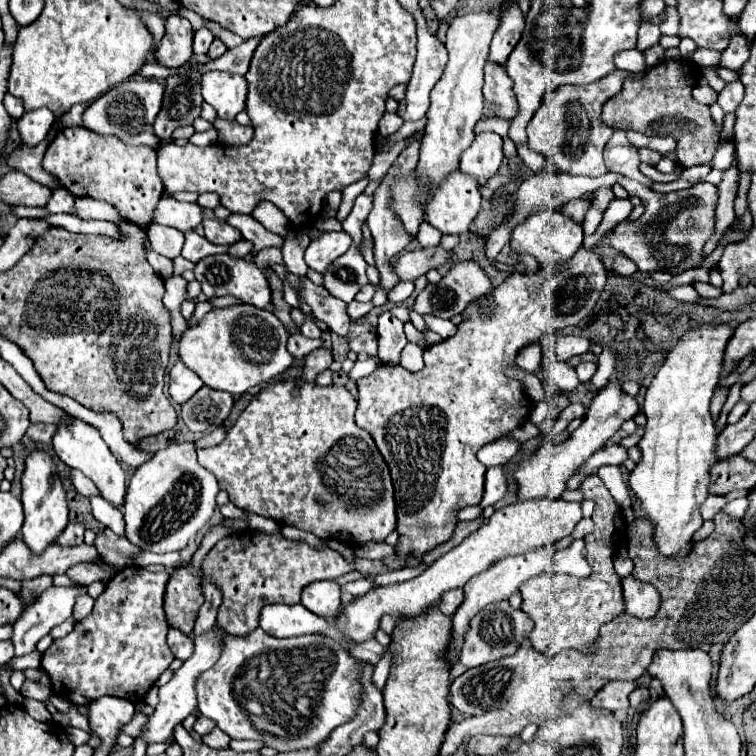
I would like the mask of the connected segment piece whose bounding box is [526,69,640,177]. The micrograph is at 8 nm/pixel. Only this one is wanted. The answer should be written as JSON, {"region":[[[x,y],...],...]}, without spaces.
{"region":[[[614,71],[604,81],[596,81],[596,85],[564,85],[552,93],[546,95],[546,101],[540,105],[540,109],[534,113],[532,121],[528,123],[528,145],[532,151],[542,153],[560,173],[570,175],[586,175],[586,177],[600,177],[608,169],[602,159],[604,145],[612,137],[614,129],[610,129],[600,119],[602,105],[614,97],[622,89],[624,77],[640,77],[630,75],[626,71]]]}

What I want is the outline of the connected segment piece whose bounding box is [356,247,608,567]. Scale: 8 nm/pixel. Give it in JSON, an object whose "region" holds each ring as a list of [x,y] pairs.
{"region":[[[580,247],[576,257],[560,265],[544,265],[538,273],[512,273],[500,287],[492,291],[496,303],[494,315],[482,315],[478,301],[466,313],[468,319],[460,323],[458,333],[446,341],[424,349],[424,369],[410,373],[404,367],[380,365],[372,375],[358,379],[358,409],[356,423],[366,429],[378,445],[394,481],[396,499],[396,531],[400,535],[394,545],[396,555],[406,559],[406,567],[424,565],[420,561],[428,551],[452,539],[458,525],[458,511],[466,505],[478,505],[484,493],[486,467],[476,459],[476,453],[486,443],[500,439],[526,421],[532,411],[532,401],[524,395],[524,387],[504,375],[506,367],[514,365],[516,353],[546,333],[556,333],[564,327],[576,325],[594,309],[608,271],[596,251]]]}

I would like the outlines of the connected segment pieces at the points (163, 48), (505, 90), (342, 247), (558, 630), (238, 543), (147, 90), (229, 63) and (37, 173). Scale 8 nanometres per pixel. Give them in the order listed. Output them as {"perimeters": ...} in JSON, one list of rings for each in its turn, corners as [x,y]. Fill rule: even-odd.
{"perimeters":[[[[178,15],[166,19],[166,33],[158,45],[156,61],[164,67],[182,67],[192,59],[194,31],[190,21]]],[[[488,65],[484,69],[484,109],[482,113],[486,117],[498,117],[512,121],[518,115],[518,103],[516,95],[512,91],[512,79],[508,77],[506,69],[500,69],[500,65]]],[[[326,231],[320,239],[314,239],[306,253],[304,253],[304,261],[310,269],[318,271],[318,273],[326,273],[328,265],[338,259],[340,255],[344,255],[350,247],[350,237],[348,233],[334,233],[334,231]]],[[[590,475],[580,489],[584,491],[586,499],[592,499],[596,503],[592,515],[596,529],[586,537],[586,561],[592,565],[592,575],[586,579],[578,579],[572,575],[536,577],[536,581],[528,581],[528,585],[520,589],[522,611],[534,621],[534,629],[528,635],[528,641],[536,651],[540,651],[546,657],[552,657],[564,649],[590,653],[596,639],[600,637],[600,627],[624,613],[620,577],[612,567],[612,555],[624,539],[626,525],[620,517],[616,501],[612,499],[610,491],[598,475]]],[[[240,531],[218,541],[208,557],[202,561],[202,577],[212,577],[224,593],[224,601],[218,611],[218,625],[230,633],[244,637],[258,627],[258,617],[264,605],[300,603],[300,593],[306,585],[324,579],[336,579],[350,571],[360,571],[362,575],[378,575],[392,571],[382,561],[370,561],[354,557],[352,561],[344,559],[338,551],[322,547],[314,549],[306,541],[286,539],[284,535],[268,535],[260,531]]],[[[130,79],[102,97],[98,97],[84,113],[84,127],[100,133],[100,135],[116,135],[128,145],[148,145],[148,147],[158,147],[160,139],[152,137],[152,121],[156,119],[160,105],[162,105],[162,95],[164,95],[164,85],[158,83],[156,79]]],[[[248,39],[244,41],[242,45],[234,47],[234,49],[228,49],[220,59],[216,61],[210,61],[210,69],[222,69],[222,71],[232,71],[232,73],[240,73],[240,75],[246,75],[250,67],[250,61],[252,61],[252,55],[258,47],[260,39]]],[[[52,127],[50,133],[48,133],[48,137],[46,137],[40,145],[32,147],[32,149],[26,149],[26,147],[22,145],[20,149],[16,149],[16,151],[10,155],[8,165],[10,165],[12,169],[16,169],[16,171],[22,171],[22,173],[30,175],[34,181],[38,181],[38,183],[42,183],[42,185],[48,185],[50,189],[62,189],[60,181],[58,181],[54,175],[46,173],[44,167],[42,167],[42,157],[44,157],[44,153],[46,153],[48,143],[52,141],[54,133],[56,133],[56,129]]]]}

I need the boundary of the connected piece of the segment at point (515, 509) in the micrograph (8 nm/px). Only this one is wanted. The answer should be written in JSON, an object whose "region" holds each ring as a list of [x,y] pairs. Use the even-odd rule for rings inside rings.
{"region":[[[562,499],[520,501],[514,505],[506,505],[500,511],[494,511],[490,521],[484,523],[472,535],[468,535],[460,545],[456,545],[446,555],[442,555],[432,565],[428,565],[428,569],[422,575],[410,581],[404,581],[404,583],[376,587],[364,597],[356,597],[352,603],[344,605],[340,617],[336,619],[336,625],[340,625],[340,631],[350,641],[356,641],[356,643],[368,641],[374,637],[376,629],[380,627],[382,615],[394,615],[394,617],[420,615],[434,601],[438,601],[444,591],[454,589],[454,587],[464,587],[470,577],[488,569],[492,561],[498,561],[500,557],[508,557],[512,553],[522,553],[524,549],[536,549],[536,545],[556,543],[562,537],[570,535],[580,519],[582,519],[580,503],[568,503]]]}

